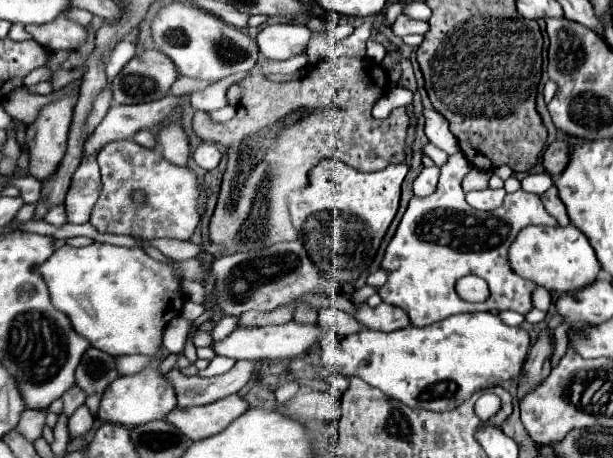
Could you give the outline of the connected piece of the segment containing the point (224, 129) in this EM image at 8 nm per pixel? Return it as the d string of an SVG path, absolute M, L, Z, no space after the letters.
M368 58L364 60L338 60L320 62L312 72L300 80L292 82L272 82L268 78L252 76L244 78L244 98L238 104L236 116L228 122L212 122L206 112L196 112L192 126L194 132L204 142L218 142L226 146L228 168L224 172L222 190L214 216L210 220L210 240L214 244L224 244L228 254L248 252L256 248L270 246L274 242L294 240L296 228L292 226L288 206L290 192L304 188L308 183L308 170L322 162L324 158L338 158L362 172L376 172L390 164L404 162L404 138L408 128L406 108L392 111L385 120L372 118L372 106L388 90L388 74Z

